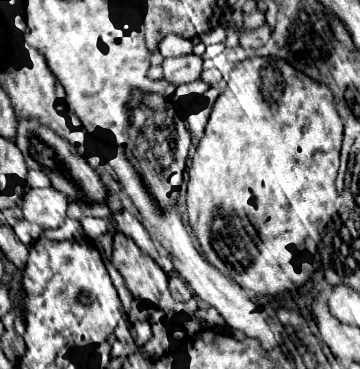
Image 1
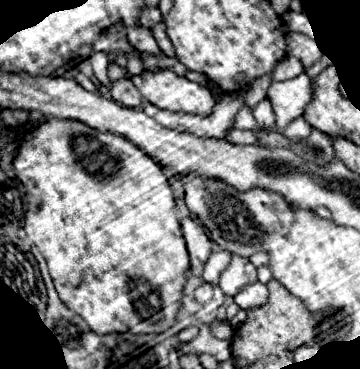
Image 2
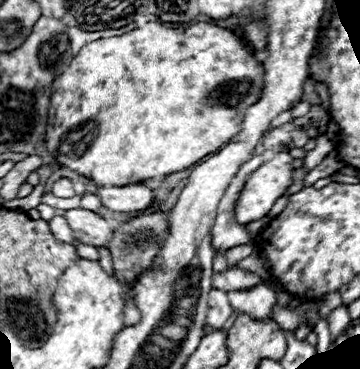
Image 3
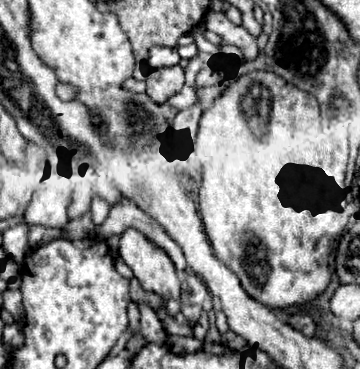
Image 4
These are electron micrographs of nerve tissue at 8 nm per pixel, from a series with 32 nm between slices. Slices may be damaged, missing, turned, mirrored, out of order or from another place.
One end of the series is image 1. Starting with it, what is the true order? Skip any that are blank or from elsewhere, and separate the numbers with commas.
1, 2, 4, 3

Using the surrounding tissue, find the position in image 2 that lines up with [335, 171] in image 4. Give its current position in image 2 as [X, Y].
[57, 265]

